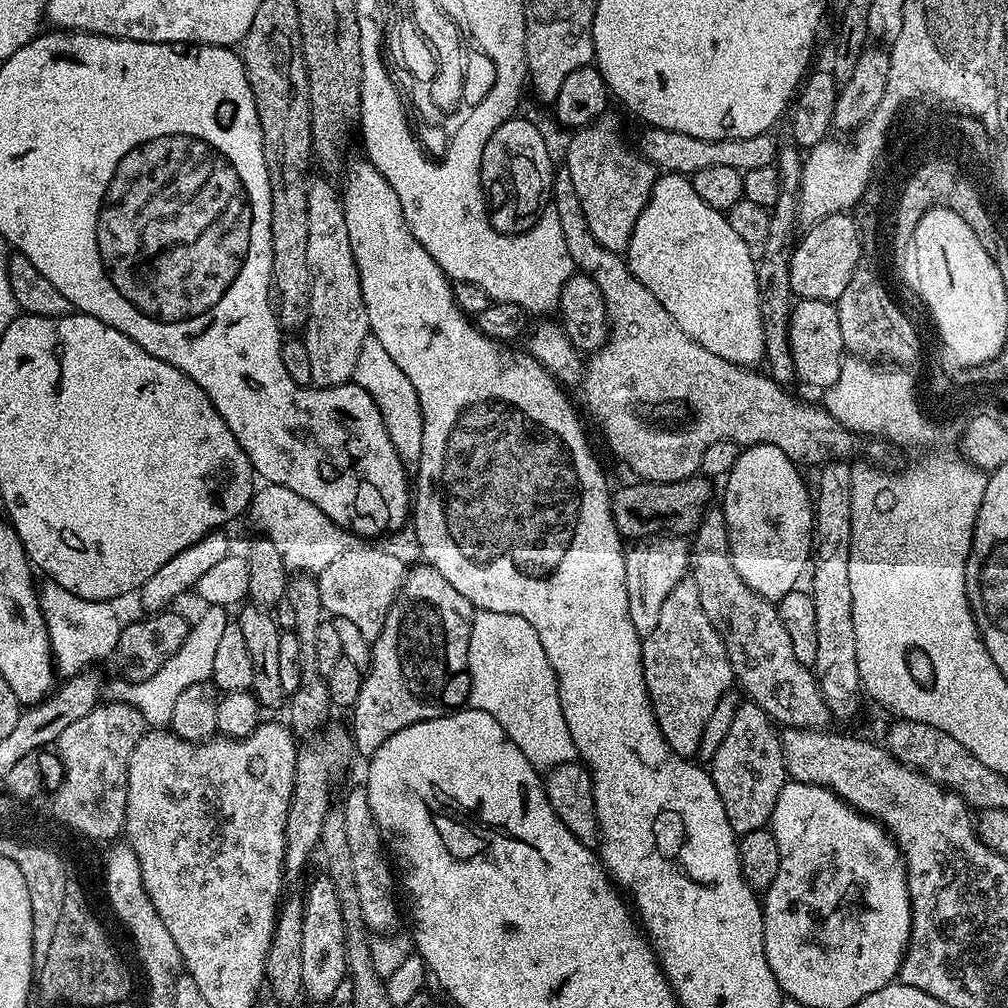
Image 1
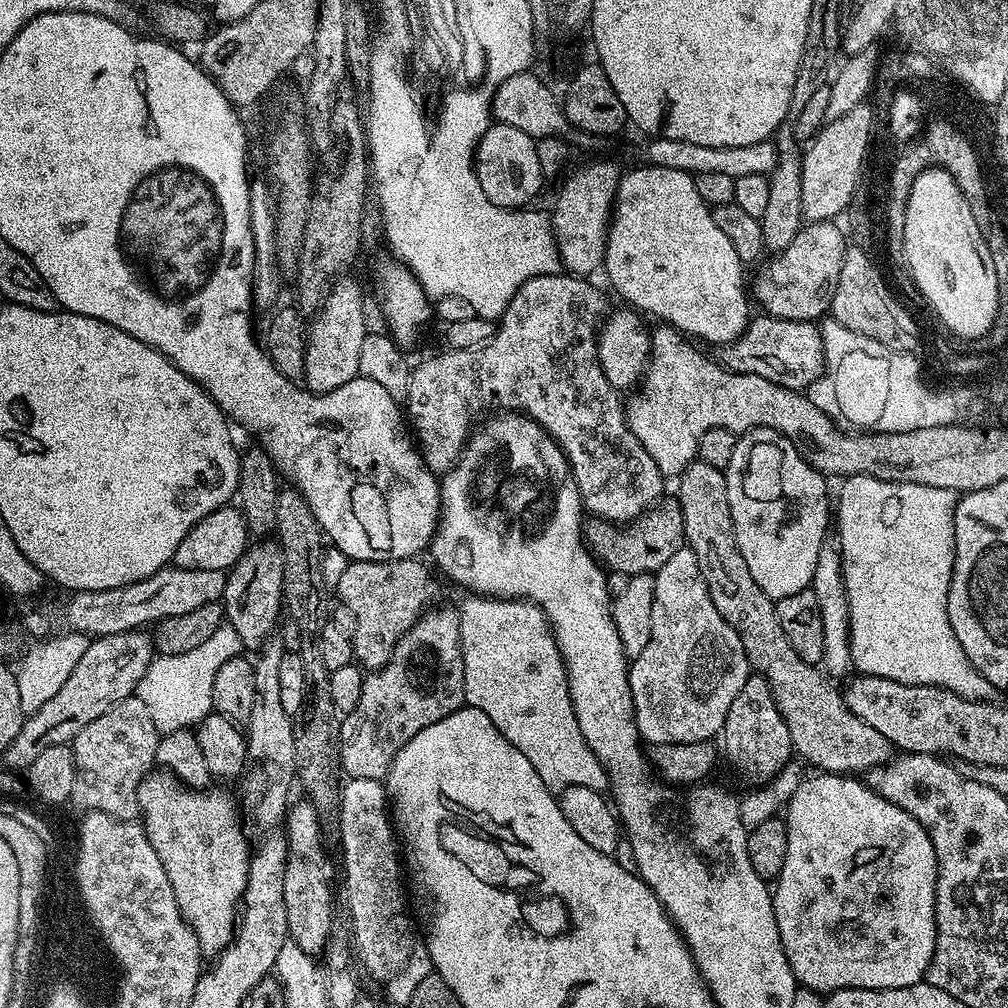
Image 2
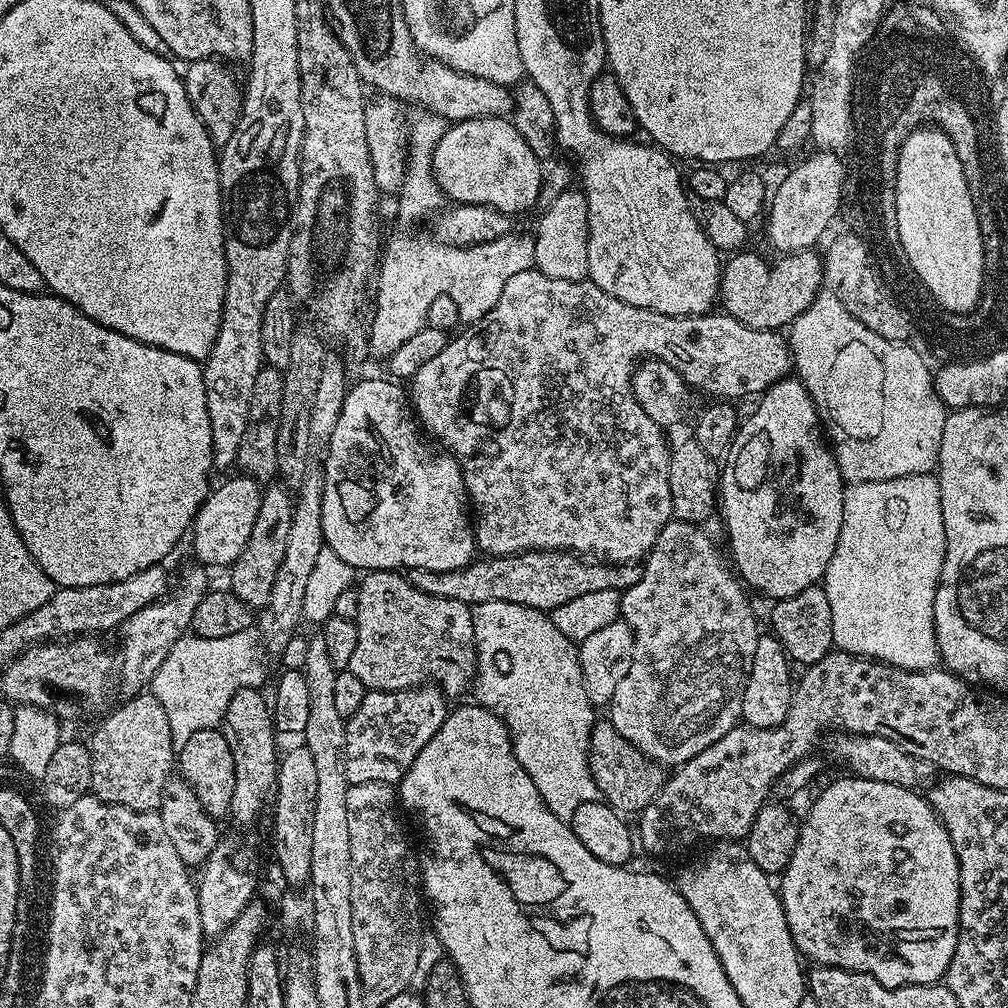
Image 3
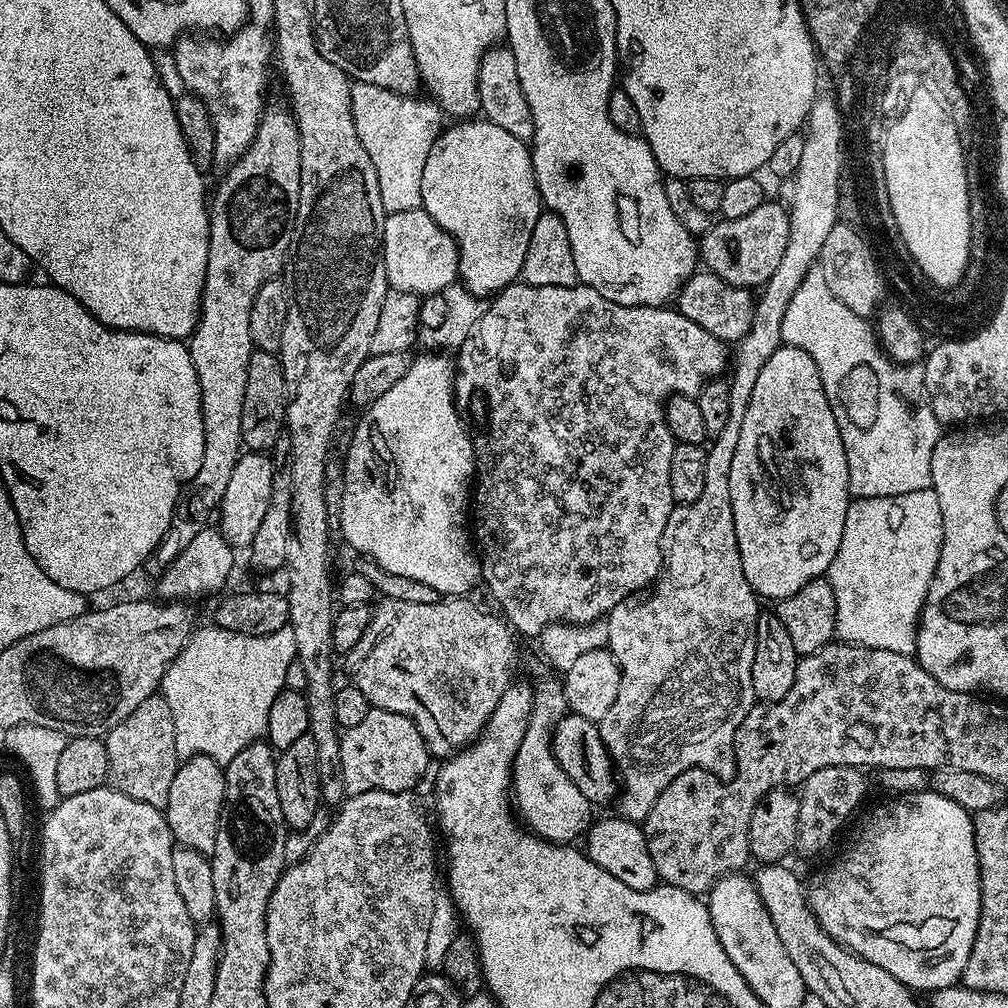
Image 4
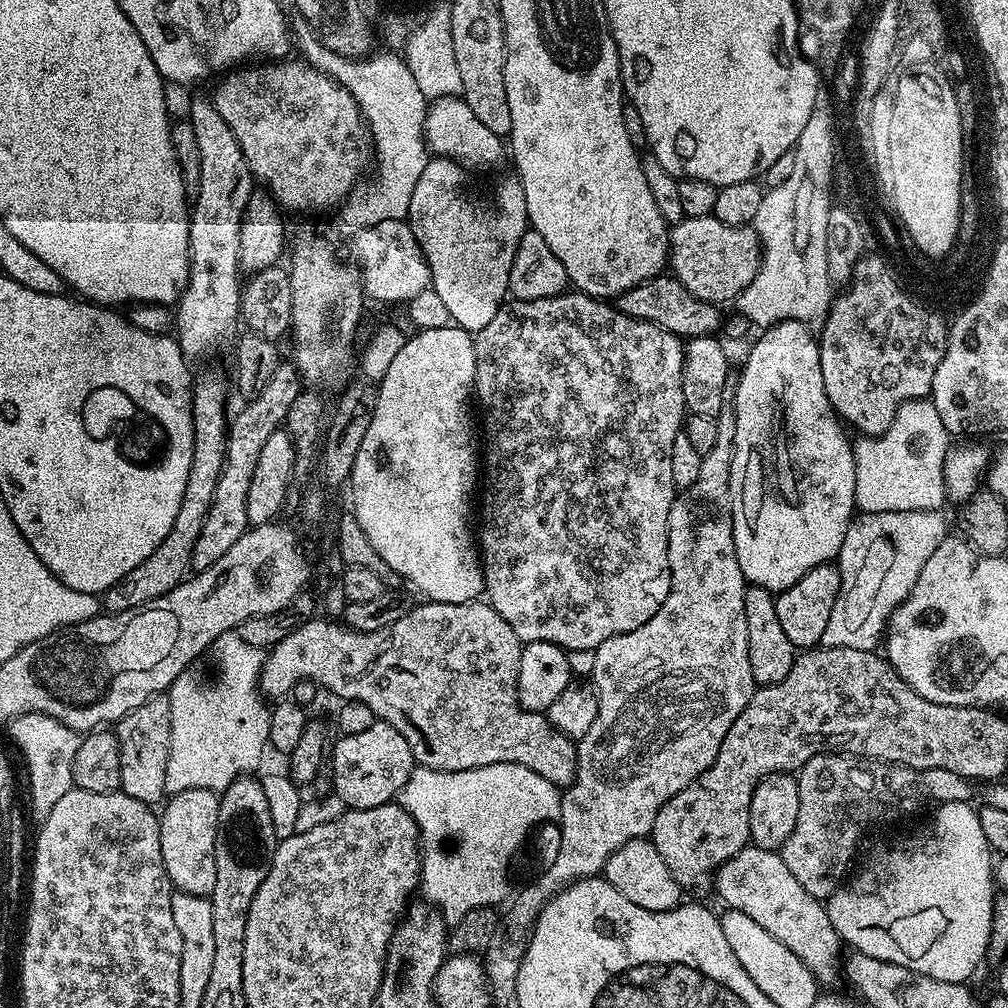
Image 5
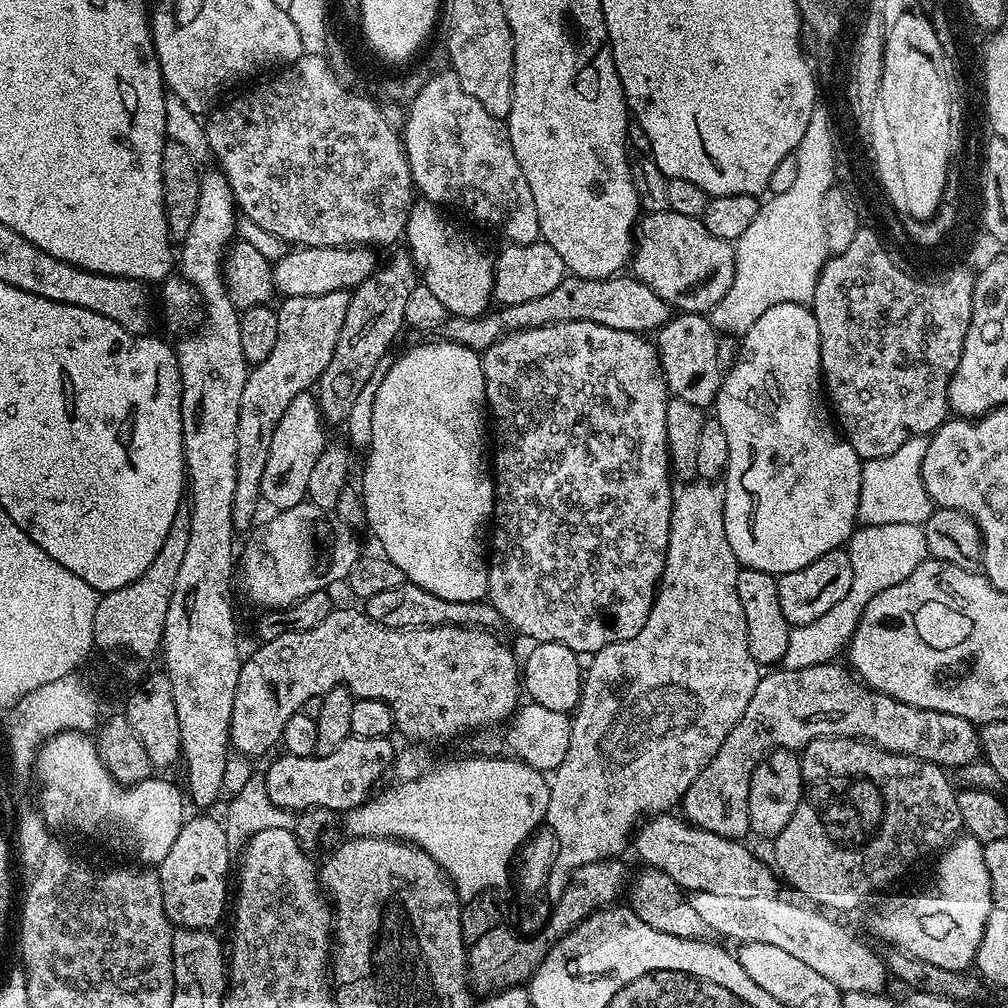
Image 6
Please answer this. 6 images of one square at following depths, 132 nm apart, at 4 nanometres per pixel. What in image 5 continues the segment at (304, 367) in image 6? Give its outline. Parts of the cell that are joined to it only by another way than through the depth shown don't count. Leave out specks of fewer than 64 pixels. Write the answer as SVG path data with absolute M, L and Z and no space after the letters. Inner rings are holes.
M281 362L262 392L247 401L237 416L235 413L231 417L222 474L218 478L218 486L214 486L214 502L210 502L210 514L206 514L206 522L202 522L202 534L198 534L198 542L194 542L193 569L214 566L214 562L218 562L218 558L222 558L222 554L226 554L226 550L230 550L230 546L234 546L234 542L238 542L238 538L248 531L250 525L246 514L246 496L250 494L250 482L254 479L258 458L270 434L281 431L287 411L301 391L302 381L295 363Z

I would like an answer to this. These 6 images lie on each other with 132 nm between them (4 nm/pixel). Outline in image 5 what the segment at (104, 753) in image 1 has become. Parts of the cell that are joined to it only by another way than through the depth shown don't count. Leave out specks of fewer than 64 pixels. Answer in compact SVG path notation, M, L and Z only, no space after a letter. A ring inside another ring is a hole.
M167 695L153 696L151 700L142 702L142 706L130 710L130 714L118 721L114 731L120 739L119 791L130 794L130 798L138 798L138 802L143 804L159 805L166 796L166 762L172 749L170 702Z

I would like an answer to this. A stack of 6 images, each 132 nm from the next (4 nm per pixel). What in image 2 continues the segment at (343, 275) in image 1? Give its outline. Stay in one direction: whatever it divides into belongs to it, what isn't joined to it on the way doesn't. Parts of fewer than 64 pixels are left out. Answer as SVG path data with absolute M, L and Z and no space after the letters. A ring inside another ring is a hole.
M340 278L333 283L326 302L311 321L302 377L303 387L309 392L319 394L338 390L338 386L346 386L346 382L360 375L358 354L362 354L362 342L369 335L370 328L364 321L364 296L360 293L359 286L348 279Z

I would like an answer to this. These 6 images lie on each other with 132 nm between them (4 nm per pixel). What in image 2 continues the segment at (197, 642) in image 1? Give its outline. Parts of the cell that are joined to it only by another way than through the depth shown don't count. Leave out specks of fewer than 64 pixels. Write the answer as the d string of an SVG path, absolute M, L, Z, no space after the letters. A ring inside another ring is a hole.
M221 626L217 632L210 634L210 638L206 638L206 642L202 642L202 646L190 650L190 654L160 656L148 667L134 695L146 702L146 710L150 710L150 718L154 718L154 726L161 737L183 728L195 729L201 720L207 718L213 711L214 674L218 674L222 662L230 662L230 658L241 655L241 652L241 645L232 629Z

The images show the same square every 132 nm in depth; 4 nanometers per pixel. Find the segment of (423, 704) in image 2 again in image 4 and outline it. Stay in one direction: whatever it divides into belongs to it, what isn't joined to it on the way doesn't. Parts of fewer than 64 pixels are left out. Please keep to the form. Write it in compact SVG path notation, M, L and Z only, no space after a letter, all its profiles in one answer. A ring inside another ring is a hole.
M369 707L366 719L358 722L358 726L343 729L340 737L340 777L348 796L366 794L370 790L412 792L428 768L428 760L430 761L430 753L418 726L414 726L410 718L394 714L389 708Z

